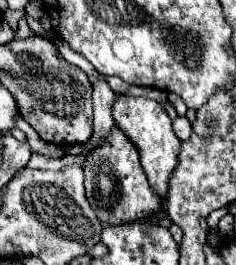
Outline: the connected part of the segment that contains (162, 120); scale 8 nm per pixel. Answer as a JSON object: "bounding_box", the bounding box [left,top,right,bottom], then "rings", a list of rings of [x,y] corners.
{"bounding_box":[113,94,181,198],"rings":[[[119,94],[115,100],[113,118],[115,118],[115,124],[139,148],[141,164],[149,178],[149,184],[157,192],[157,196],[163,198],[167,194],[167,180],[169,180],[171,172],[175,170],[179,148],[181,148],[181,140],[175,136],[173,128],[171,128],[171,118],[165,114],[165,110],[159,102],[155,102],[151,98],[141,98],[141,96],[135,98],[135,96],[125,96],[125,94]]]}

